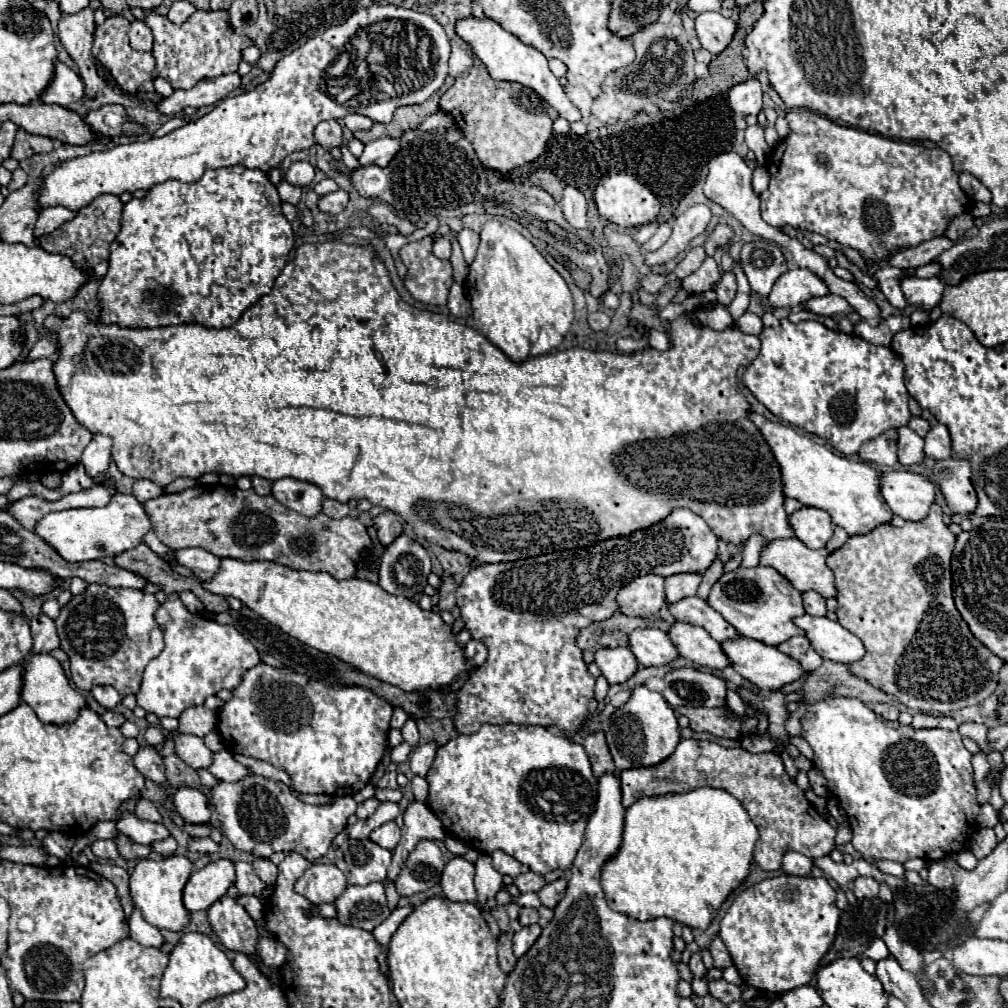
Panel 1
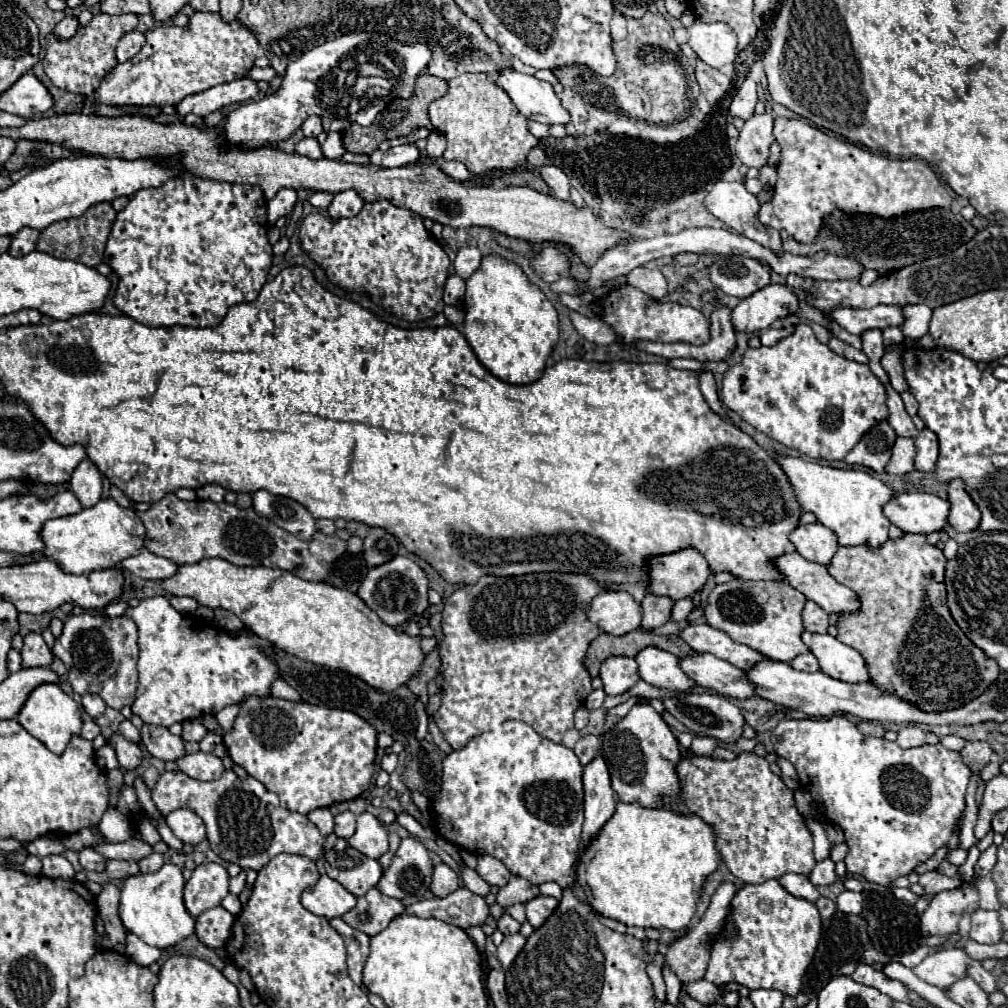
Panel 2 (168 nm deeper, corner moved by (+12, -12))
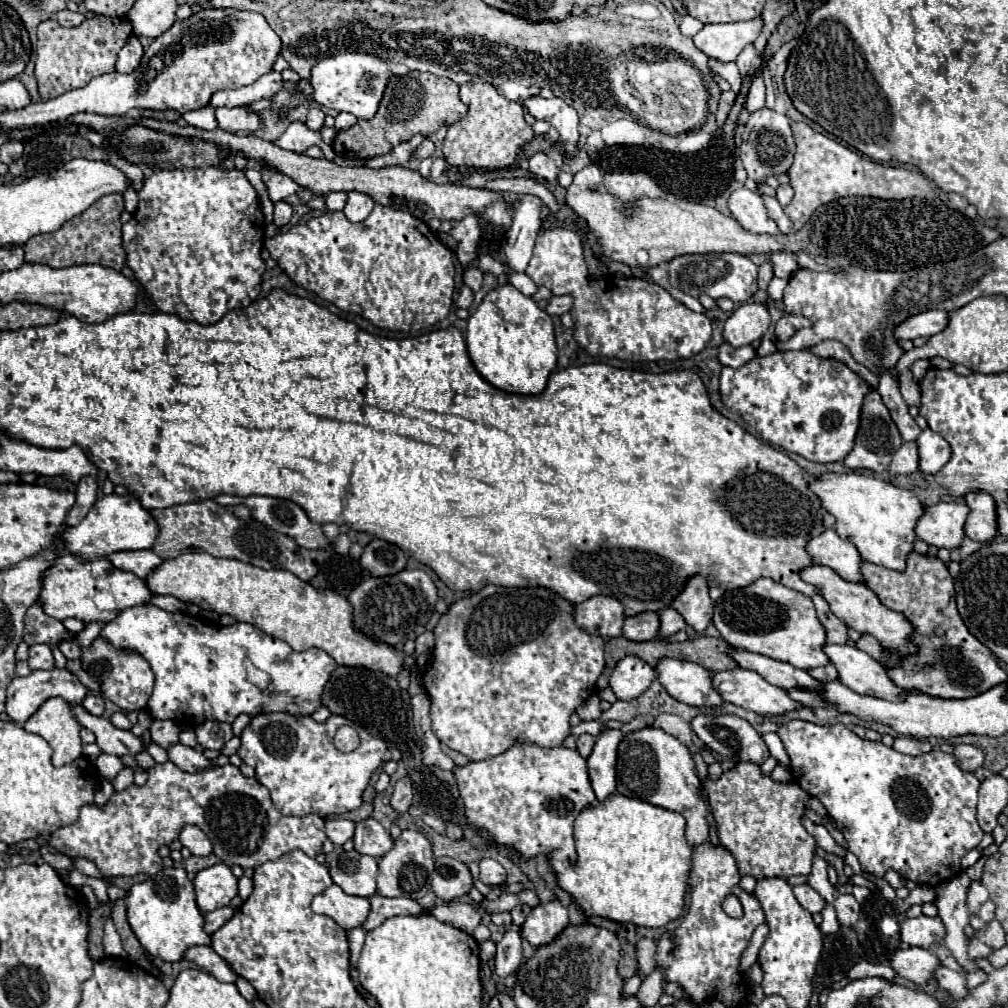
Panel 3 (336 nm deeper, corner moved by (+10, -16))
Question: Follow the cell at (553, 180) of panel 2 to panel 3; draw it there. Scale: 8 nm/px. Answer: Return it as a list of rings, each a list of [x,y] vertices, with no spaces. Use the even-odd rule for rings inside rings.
[[[538,152],[528,158],[528,170],[546,182],[554,182],[560,174],[560,168],[544,152]]]

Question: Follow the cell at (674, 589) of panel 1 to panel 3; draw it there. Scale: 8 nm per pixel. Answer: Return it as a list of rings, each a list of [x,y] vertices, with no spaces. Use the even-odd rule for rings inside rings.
[[[642,612],[638,616],[624,620],[622,636],[628,640],[634,640],[634,642],[646,642],[646,640],[654,640],[658,636],[658,628],[660,628],[658,614]]]

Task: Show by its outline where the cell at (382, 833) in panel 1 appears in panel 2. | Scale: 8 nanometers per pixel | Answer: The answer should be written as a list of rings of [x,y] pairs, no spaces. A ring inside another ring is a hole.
[[[364,812],[358,816],[358,826],[350,838],[350,846],[360,850],[364,856],[378,860],[388,850],[388,832],[376,816]]]

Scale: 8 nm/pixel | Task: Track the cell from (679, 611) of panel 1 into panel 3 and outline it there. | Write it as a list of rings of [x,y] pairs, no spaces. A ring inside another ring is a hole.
[[[732,650],[730,654],[738,662],[740,668],[754,670],[764,680],[768,680],[770,684],[780,686],[784,690],[790,690],[790,688],[806,688],[810,692],[822,690],[822,682],[820,680],[814,680],[806,670],[798,670],[792,664],[778,662],[778,660],[748,652],[748,650]]]

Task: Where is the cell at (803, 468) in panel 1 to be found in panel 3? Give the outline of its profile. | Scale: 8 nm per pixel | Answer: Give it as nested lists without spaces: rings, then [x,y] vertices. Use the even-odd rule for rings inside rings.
[[[858,472],[826,474],[822,478],[814,478],[810,482],[810,490],[820,498],[822,508],[836,516],[836,534],[844,540],[850,540],[860,550],[862,560],[896,570],[896,572],[906,570],[906,556],[914,550],[914,540],[916,540],[914,528],[924,512],[924,504],[916,498],[916,494],[912,490],[892,486],[890,482],[884,482],[884,480],[878,480],[872,476],[864,476]]]

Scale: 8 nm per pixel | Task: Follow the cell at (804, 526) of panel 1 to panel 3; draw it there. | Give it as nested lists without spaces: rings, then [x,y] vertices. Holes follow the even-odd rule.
[[[826,530],[818,538],[810,540],[806,550],[814,564],[832,568],[848,582],[864,582],[860,572],[862,556],[858,548],[852,542],[842,540],[834,530]]]

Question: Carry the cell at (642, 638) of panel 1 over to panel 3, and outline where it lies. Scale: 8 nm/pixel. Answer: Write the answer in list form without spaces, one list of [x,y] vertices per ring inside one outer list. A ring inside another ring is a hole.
[[[664,658],[656,666],[656,672],[668,694],[678,702],[698,708],[718,708],[724,702],[712,686],[712,672],[700,664]]]

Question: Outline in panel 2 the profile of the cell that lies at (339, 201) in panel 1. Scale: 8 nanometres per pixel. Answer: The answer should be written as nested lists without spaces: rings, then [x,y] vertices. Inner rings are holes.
[[[346,190],[346,192],[340,192],[334,196],[332,204],[328,206],[328,216],[332,220],[340,220],[340,218],[352,218],[356,216],[364,206],[364,200],[352,192],[352,190]]]

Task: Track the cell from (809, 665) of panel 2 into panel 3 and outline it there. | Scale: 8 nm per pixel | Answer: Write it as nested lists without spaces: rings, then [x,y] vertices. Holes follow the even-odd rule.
[[[828,664],[828,666],[822,666],[822,668],[814,668],[814,670],[808,670],[814,678],[822,680],[822,682],[830,682],[830,680],[838,680],[838,670],[834,668],[834,664]]]

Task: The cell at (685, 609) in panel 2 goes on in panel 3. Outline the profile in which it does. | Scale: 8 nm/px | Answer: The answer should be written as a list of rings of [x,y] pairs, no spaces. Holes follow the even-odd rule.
[[[666,608],[660,612],[660,630],[658,634],[662,638],[668,638],[680,630],[686,630],[686,622],[684,618],[674,610],[674,608]]]

